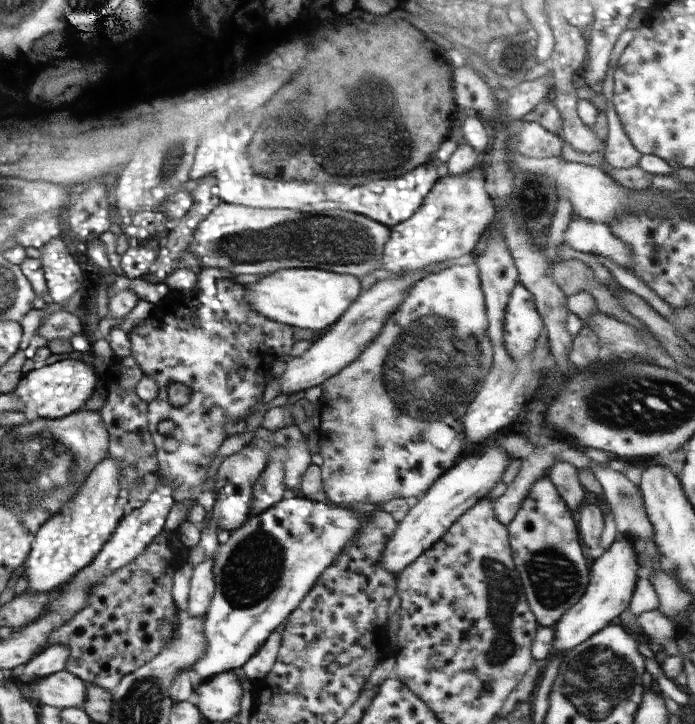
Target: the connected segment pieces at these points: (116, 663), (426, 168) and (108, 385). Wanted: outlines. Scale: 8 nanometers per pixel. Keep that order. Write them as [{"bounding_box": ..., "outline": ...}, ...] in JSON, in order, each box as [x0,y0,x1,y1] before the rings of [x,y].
[{"bounding_box":[44,530,182,690],"outline":[[[168,530],[163,531],[159,536],[156,536],[155,540],[152,540],[151,544],[148,544],[145,552],[142,552],[140,557],[132,560],[127,566],[121,567],[110,577],[104,579],[100,585],[91,591],[91,596],[87,599],[87,608],[84,608],[84,611],[80,612],[70,623],[67,623],[64,627],[61,627],[58,631],[53,633],[49,644],[45,645],[44,649],[54,644],[66,644],[71,651],[70,659],[66,664],[66,671],[76,674],[76,677],[80,678],[80,680],[84,680],[84,682],[98,682],[100,687],[103,687],[105,690],[112,690],[112,688],[118,687],[118,682],[120,683],[124,679],[124,676],[135,672],[138,668],[141,668],[144,664],[153,660],[167,646],[168,636],[171,636],[172,630],[176,628],[175,622],[178,621],[178,612],[173,600],[172,590],[175,569],[179,565],[176,560],[182,560],[182,558],[180,558],[181,556],[177,556],[177,553],[175,554],[174,550],[169,546],[168,540],[166,540],[167,535],[170,535],[168,534]]]},{"bounding_box":[360,161,439,227],"outline":[[[430,161],[407,171],[398,178],[380,178],[360,186],[360,215],[366,216],[386,227],[394,227],[406,221],[422,205],[424,198],[439,180],[436,163]]]},{"bounding_box":[44,338,122,418],"outline":[[[104,338],[100,340],[91,339],[90,350],[88,352],[80,352],[80,350],[74,350],[69,354],[56,354],[50,358],[48,364],[44,366],[50,366],[54,362],[60,360],[66,360],[66,358],[74,358],[74,360],[82,360],[88,364],[95,372],[97,377],[96,390],[92,394],[91,398],[86,402],[88,410],[98,412],[102,418],[102,408],[104,404],[108,402],[108,394],[112,390],[112,386],[116,382],[122,380],[122,366],[118,363],[118,359],[115,357],[114,352]]]}]

